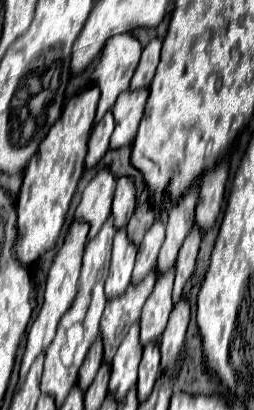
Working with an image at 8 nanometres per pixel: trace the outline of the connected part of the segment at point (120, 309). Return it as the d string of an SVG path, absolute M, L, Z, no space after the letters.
M157 270L149 272L137 286L129 284L129 288L121 296L105 304L105 312L101 318L101 338L105 344L105 362L113 360L127 330L131 328L133 322L139 320L141 308L145 300L149 298L155 286L155 280L157 280Z

